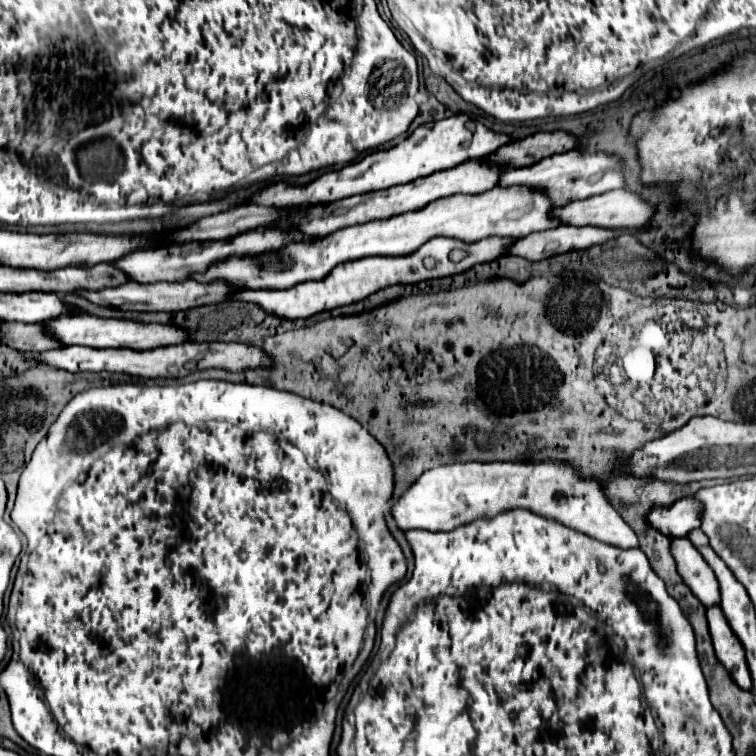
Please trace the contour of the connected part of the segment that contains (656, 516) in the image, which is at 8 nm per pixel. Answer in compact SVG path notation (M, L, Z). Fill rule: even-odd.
M689 496L673 502L667 508L653 506L649 510L647 520L649 520L649 526L657 528L661 534L669 538L679 538L679 536L687 536L689 530L699 528L701 524L699 514L701 514L701 504L697 504L697 500Z

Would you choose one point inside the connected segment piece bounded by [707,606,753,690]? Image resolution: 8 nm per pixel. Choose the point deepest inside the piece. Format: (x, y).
(728, 647)

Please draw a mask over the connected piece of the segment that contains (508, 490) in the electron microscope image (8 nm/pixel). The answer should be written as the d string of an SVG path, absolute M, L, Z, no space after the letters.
M465 462L439 466L423 472L423 476L399 498L391 514L399 528L413 530L453 530L461 524L471 524L479 518L493 518L505 510L525 508L563 526L583 532L605 544L635 548L639 540L631 526L607 502L595 478L581 478L571 466L545 462Z

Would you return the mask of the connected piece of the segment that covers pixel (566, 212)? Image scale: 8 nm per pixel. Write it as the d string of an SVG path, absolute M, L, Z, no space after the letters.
M609 190L597 196L589 196L585 200L571 202L567 206L555 208L549 212L551 218L557 218L565 226L597 226L607 230L621 230L621 228L633 228L639 224L645 224L647 218L653 216L653 208L647 206L643 200L639 200L635 194L625 190Z

